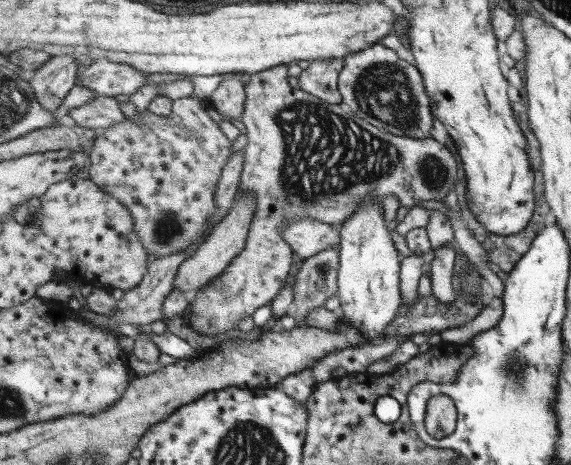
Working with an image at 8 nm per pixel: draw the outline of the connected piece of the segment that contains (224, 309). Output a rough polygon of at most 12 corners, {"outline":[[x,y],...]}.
{"outline":[[250,75],[244,251],[189,295],[201,334],[237,328],[291,274],[289,221],[363,199],[444,200],[459,164]]}

